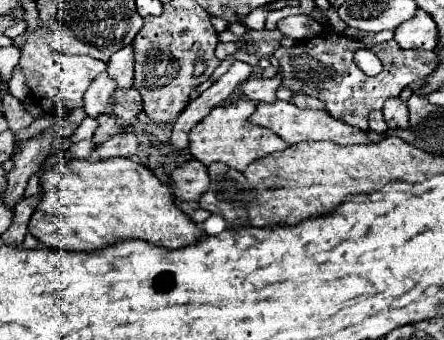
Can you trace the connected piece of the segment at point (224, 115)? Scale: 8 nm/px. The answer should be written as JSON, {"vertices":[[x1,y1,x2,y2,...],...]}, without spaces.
{"vertices":[[239,99,239,101,225,103,225,105,211,109,211,113,201,123,197,123,189,133,191,155,195,159,203,161,205,165,221,161,221,163,225,163,237,171,245,171,247,165,251,165,253,161,261,159,269,153,287,149,287,143,279,135,275,135,273,131,269,131,265,127,253,125,249,121,253,111,255,111,255,103,249,99]]}

